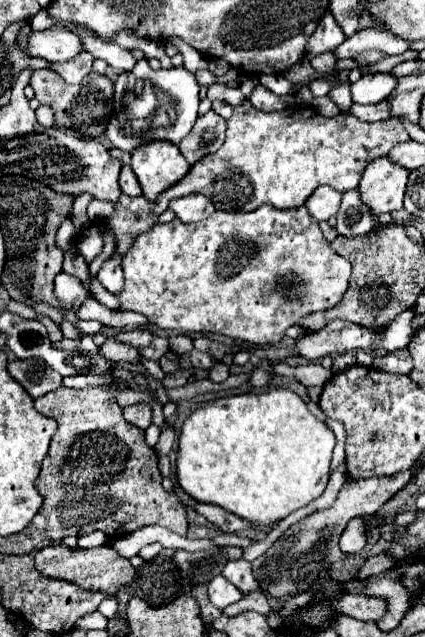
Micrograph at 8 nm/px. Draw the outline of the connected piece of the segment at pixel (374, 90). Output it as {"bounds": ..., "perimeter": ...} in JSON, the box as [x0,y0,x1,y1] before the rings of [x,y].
{"bounds":[351,72,397,104],"perimeter":[[[391,72],[365,74],[359,82],[351,84],[351,96],[357,104],[379,104],[385,100],[397,86],[397,76]]]}

